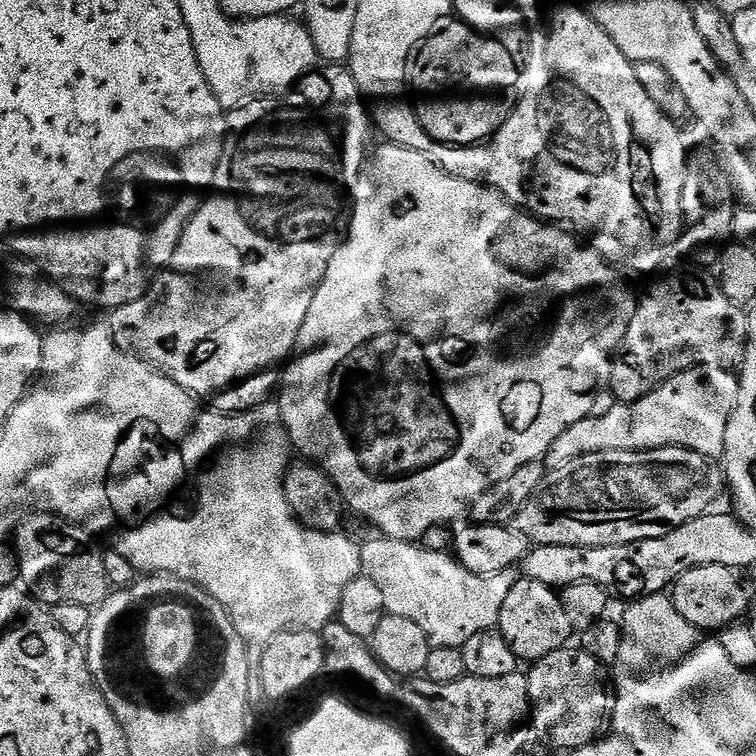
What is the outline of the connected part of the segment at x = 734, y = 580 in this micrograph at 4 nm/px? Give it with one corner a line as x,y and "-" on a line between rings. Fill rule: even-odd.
717,564
686,570
686,574
678,577
670,589
678,614
682,614
682,618
686,618
686,622
690,622
695,628
709,634
743,621
748,612
748,588
740,581
740,576
737,569

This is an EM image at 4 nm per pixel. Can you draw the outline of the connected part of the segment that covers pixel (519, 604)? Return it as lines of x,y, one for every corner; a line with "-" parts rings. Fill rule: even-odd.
522,578
506,594
506,602
502,602
502,614
498,630
510,642
510,650
514,650
517,661
535,662
546,658
546,654
554,654
554,650
565,647
568,640
573,639
574,629
570,618
566,618
566,610
560,601
560,592
548,588
542,582
534,582

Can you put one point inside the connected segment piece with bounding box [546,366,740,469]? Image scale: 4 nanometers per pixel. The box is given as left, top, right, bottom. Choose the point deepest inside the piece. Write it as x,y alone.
691,411

